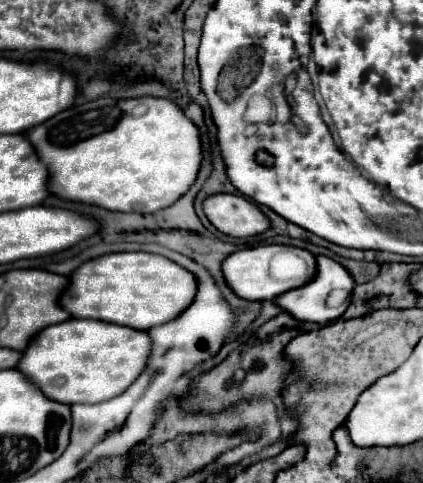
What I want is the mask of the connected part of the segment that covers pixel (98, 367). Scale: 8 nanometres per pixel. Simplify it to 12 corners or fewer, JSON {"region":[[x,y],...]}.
{"region":[[66,320],[16,366],[60,404],[122,394],[150,354],[146,332]]}

